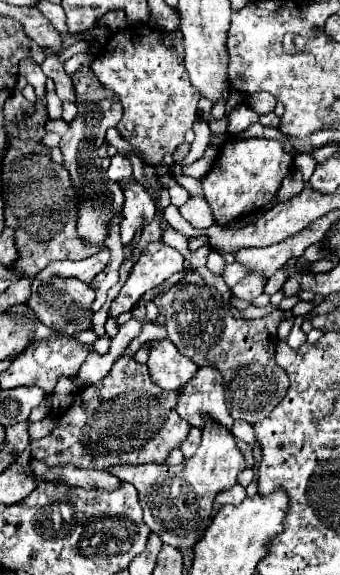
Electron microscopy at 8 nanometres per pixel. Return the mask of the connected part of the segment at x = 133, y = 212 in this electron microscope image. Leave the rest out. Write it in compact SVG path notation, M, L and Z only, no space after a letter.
M140 183L126 185L124 195L126 195L126 201L124 201L124 215L122 215L120 231L122 231L122 245L130 247L136 231L154 219L156 205Z

